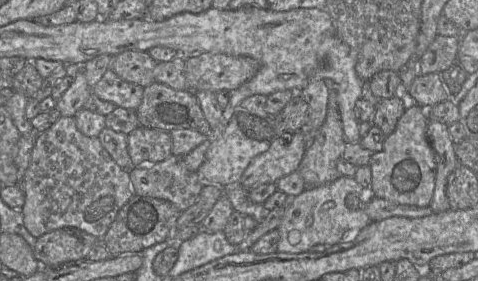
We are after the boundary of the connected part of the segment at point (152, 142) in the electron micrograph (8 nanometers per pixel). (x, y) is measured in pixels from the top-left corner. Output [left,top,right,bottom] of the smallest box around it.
[127,126,172,167]

